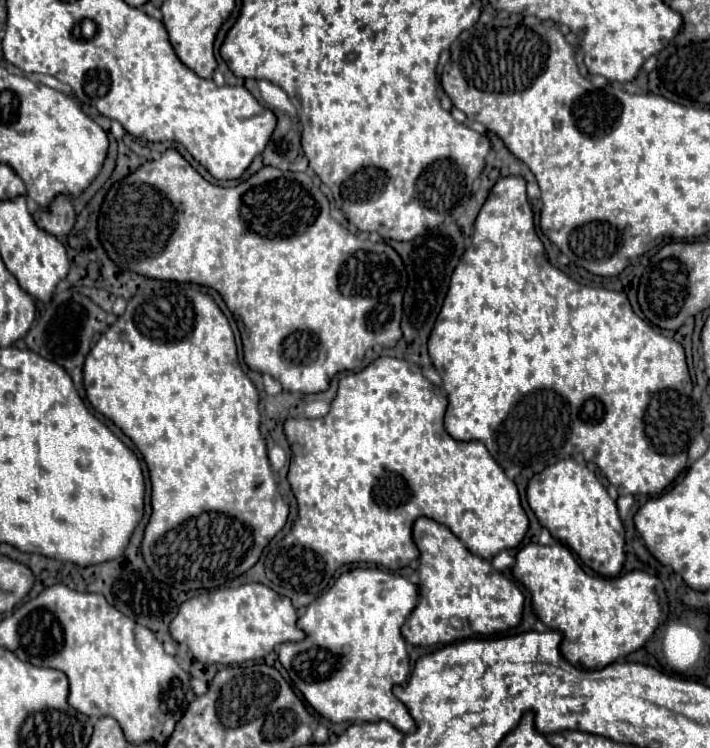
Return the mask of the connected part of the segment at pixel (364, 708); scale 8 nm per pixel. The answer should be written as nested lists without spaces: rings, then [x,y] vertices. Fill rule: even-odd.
[[[352,568],[336,580],[336,584],[316,598],[298,618],[298,628],[306,634],[300,642],[284,642],[278,648],[278,660],[290,674],[294,686],[306,702],[330,722],[378,722],[388,720],[400,732],[414,732],[414,720],[406,706],[392,694],[394,684],[406,682],[410,662],[406,642],[400,628],[418,600],[418,588],[401,575],[378,568]]]

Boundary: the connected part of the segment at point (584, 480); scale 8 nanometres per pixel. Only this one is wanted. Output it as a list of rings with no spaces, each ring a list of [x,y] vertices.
[[[570,458],[544,468],[530,478],[526,498],[540,524],[550,530],[552,538],[574,550],[588,568],[598,574],[604,572],[604,576],[616,576],[622,570],[624,526],[618,518],[616,502],[586,466]]]

